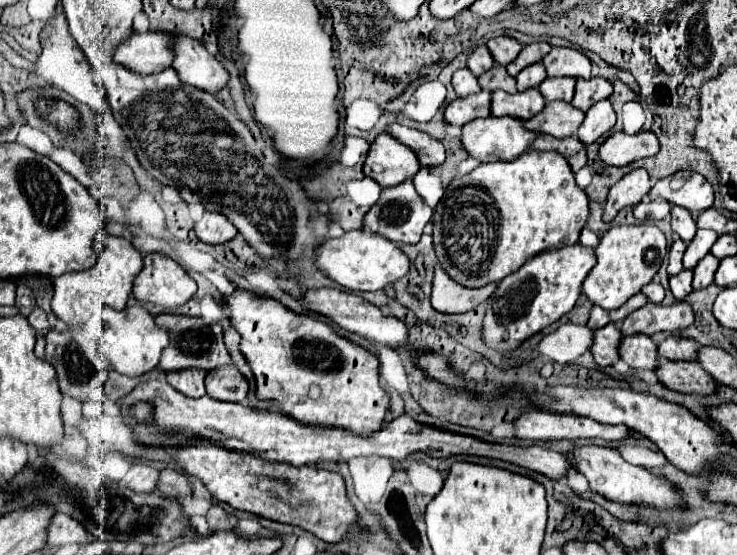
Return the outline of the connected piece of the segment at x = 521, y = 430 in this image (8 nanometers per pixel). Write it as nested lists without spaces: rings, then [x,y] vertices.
[[[531,410],[521,414],[517,420],[517,438],[529,440],[579,440],[579,438],[601,438],[601,440],[625,440],[631,438],[631,428],[611,426],[593,422],[593,418],[567,414],[567,412],[547,412]]]

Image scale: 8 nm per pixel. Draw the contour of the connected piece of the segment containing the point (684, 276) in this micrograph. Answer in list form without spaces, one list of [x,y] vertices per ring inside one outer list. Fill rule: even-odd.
[[[681,270],[679,274],[671,276],[669,282],[671,282],[673,296],[677,300],[683,300],[693,290],[693,286],[691,286],[691,282],[693,282],[693,270]]]

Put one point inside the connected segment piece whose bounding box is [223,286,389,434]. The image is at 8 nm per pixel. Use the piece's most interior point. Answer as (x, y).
(319, 377)

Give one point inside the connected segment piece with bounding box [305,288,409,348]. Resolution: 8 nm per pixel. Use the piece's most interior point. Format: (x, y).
(350, 311)

